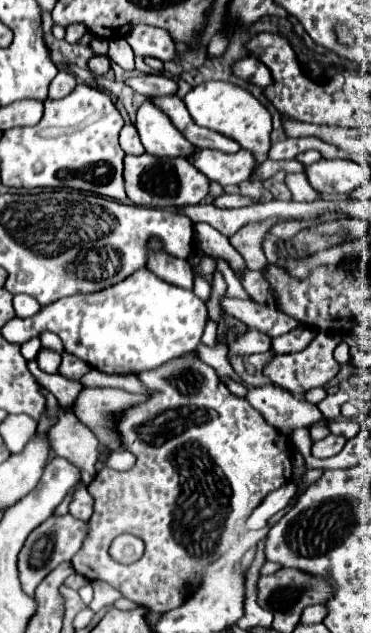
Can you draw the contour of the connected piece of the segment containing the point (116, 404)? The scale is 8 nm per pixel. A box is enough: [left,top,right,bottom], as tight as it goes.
[73,387,148,451]

